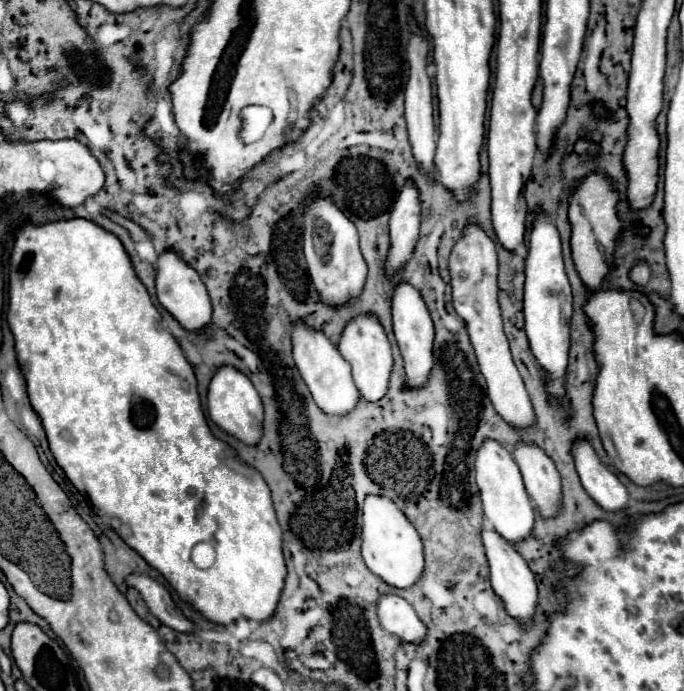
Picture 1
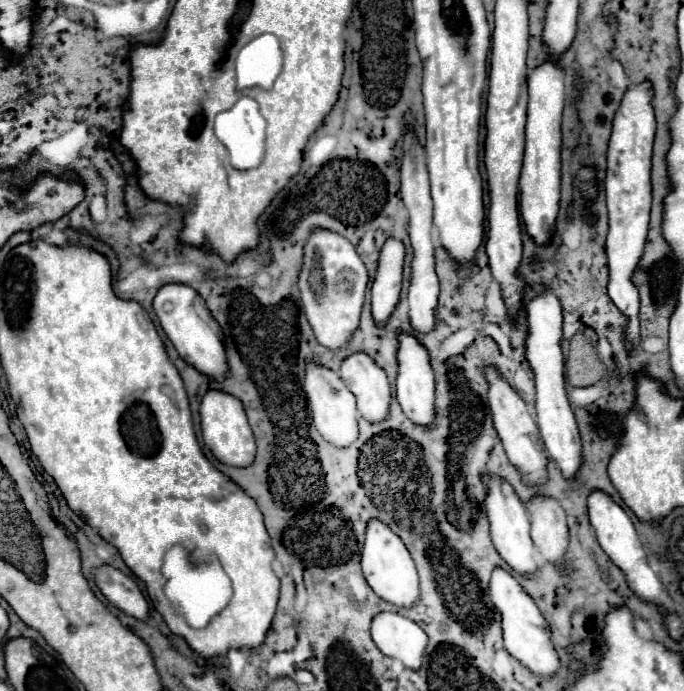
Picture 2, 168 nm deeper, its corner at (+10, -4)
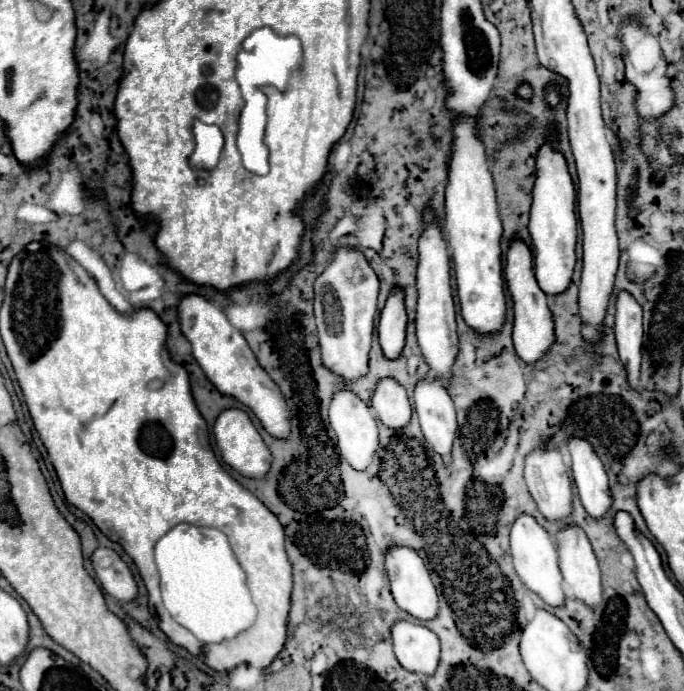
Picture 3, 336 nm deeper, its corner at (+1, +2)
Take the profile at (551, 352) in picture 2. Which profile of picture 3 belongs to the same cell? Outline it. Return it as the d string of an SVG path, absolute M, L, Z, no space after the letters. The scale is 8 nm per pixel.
M571 437L567 449L571 455L575 485L585 511L593 519L603 519L611 511L613 497L609 491L609 479L601 459L595 455L593 447L585 439Z

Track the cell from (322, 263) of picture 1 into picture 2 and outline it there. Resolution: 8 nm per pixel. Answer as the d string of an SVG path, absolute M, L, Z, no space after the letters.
M326 227L312 229L304 245L304 265L300 271L302 307L314 329L318 343L330 349L342 347L356 331L360 309L368 285L368 271L358 257L354 245L340 233Z

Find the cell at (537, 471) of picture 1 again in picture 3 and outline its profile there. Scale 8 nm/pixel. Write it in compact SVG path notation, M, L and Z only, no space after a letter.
M565 527L555 535L559 567L569 591L591 609L603 601L601 571L587 535L579 527Z

